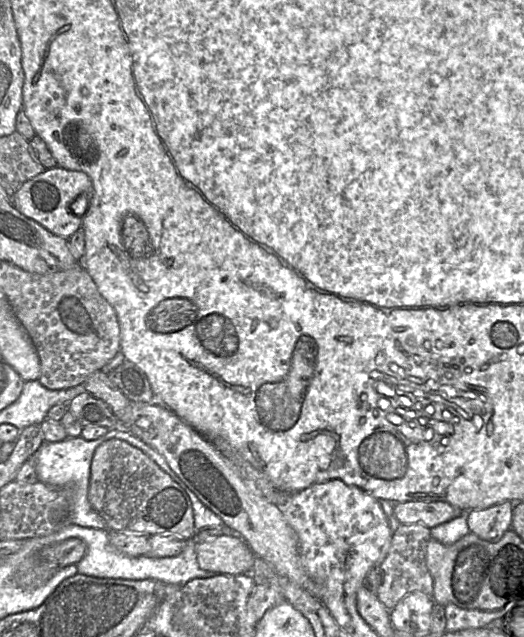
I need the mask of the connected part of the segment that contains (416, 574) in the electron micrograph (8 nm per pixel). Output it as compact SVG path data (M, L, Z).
M401 524L393 533L388 552L379 564L380 581L376 593L388 610L408 593L433 595L433 579L426 565L426 550L430 538L430 529L425 525Z

